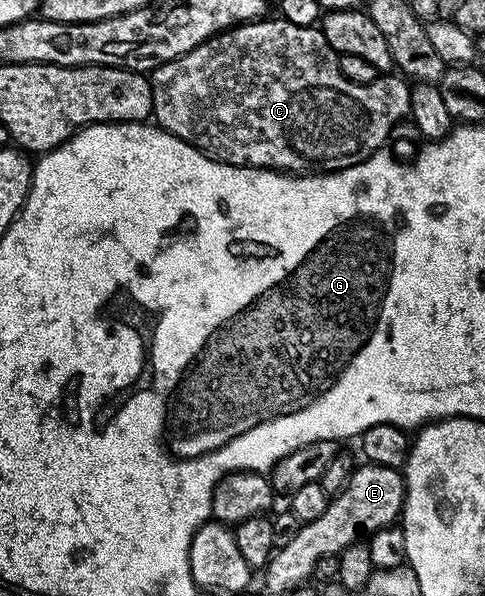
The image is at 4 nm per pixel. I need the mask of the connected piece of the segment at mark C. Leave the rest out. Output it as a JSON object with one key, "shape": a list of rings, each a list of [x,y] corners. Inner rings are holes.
{"shape":[[[262,18],[252,21],[251,26],[246,27],[244,31],[237,28],[228,28],[226,32],[221,33],[219,36],[214,36],[213,39],[208,40],[205,44],[200,44],[198,48],[192,48],[187,54],[183,54],[171,62],[153,69],[149,76],[149,85],[153,91],[152,119],[157,127],[175,134],[183,142],[201,149],[205,155],[212,156],[223,164],[240,164],[250,168],[271,168],[278,172],[288,172],[290,174],[341,172],[344,168],[355,166],[367,159],[368,156],[372,156],[374,152],[384,145],[381,143],[386,143],[389,140],[393,127],[408,117],[410,85],[397,74],[382,75],[380,78],[372,80],[369,84],[351,82],[347,78],[343,78],[341,72],[335,71],[339,54],[329,45],[320,27],[295,26],[283,18],[277,19],[278,21],[269,19]],[[305,52],[309,55],[310,66],[313,68],[321,67],[321,72],[325,75],[321,80],[321,88],[317,84],[305,84],[305,76],[301,73],[305,68]]]}

